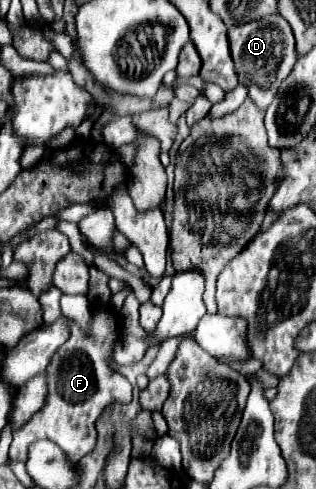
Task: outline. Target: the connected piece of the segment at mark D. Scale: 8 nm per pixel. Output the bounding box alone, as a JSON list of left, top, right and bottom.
[227,17,297,111]

